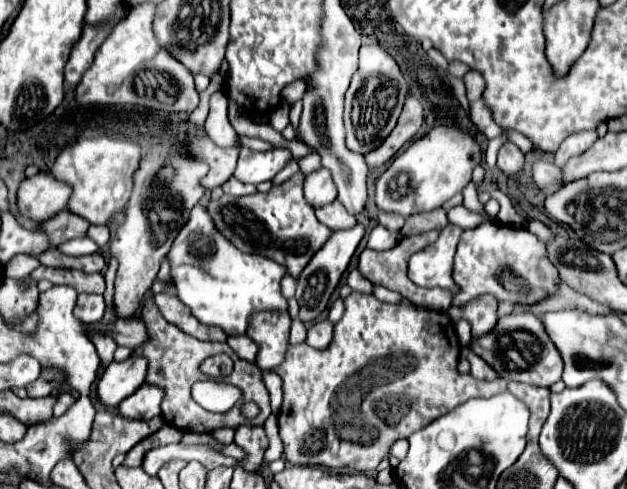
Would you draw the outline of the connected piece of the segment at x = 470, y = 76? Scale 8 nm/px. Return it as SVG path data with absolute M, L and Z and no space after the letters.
M471 70L465 74L463 78L465 86L467 86L467 92L469 92L469 100L477 100L483 96L483 90L485 90L485 78L481 76L481 72L477 70Z

